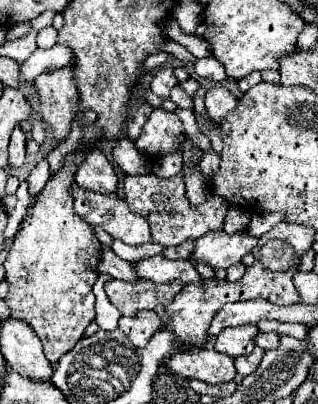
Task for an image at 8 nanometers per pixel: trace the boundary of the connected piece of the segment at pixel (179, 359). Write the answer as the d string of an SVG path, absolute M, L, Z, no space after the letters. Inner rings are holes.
M211 346L189 352L175 352L169 356L167 366L183 378L197 378L205 384L223 384L235 378L233 358L213 350Z

